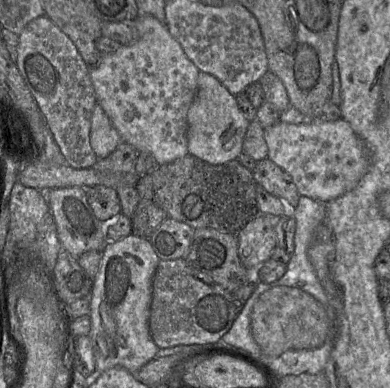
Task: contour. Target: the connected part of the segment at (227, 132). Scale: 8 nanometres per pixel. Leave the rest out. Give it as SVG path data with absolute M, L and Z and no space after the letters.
M200 71L197 92L187 113L188 154L212 165L237 160L243 153L243 142L250 123L239 109L235 96L216 77Z

